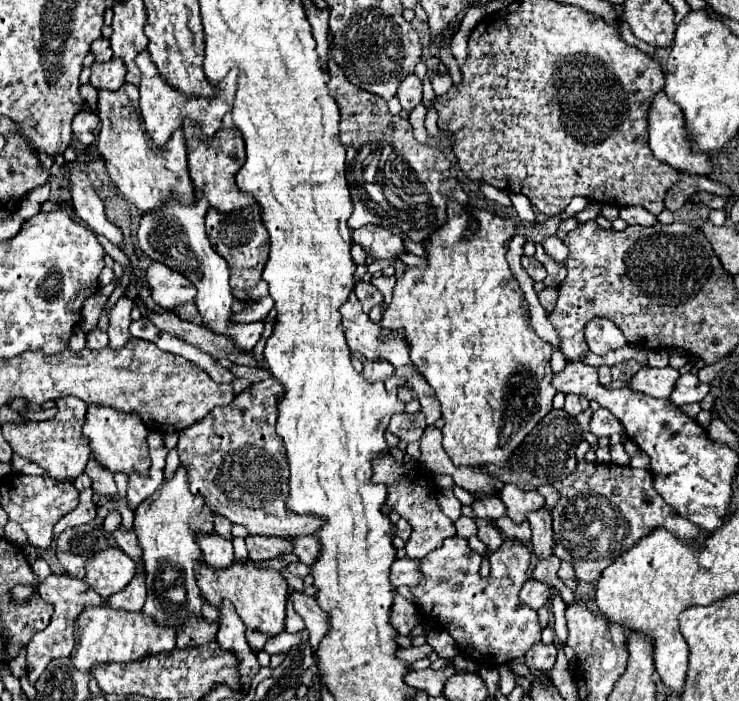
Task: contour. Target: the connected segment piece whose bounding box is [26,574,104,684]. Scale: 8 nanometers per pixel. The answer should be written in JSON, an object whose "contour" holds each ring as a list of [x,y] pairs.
{"contour":[[[50,574],[40,584],[38,594],[46,602],[50,602],[54,606],[54,614],[52,614],[50,624],[42,632],[36,632],[36,636],[32,636],[32,640],[28,642],[26,662],[28,662],[28,680],[30,680],[30,684],[34,684],[38,680],[38,676],[44,672],[48,662],[52,662],[54,658],[62,658],[62,656],[70,656],[72,654],[72,650],[74,650],[76,618],[80,616],[80,612],[84,612],[84,608],[104,604],[104,600],[84,580],[70,578],[70,576],[54,576],[54,574]]]}

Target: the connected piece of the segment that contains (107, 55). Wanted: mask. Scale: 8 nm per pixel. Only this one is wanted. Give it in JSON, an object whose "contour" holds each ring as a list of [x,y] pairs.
{"contour":[[[108,38],[94,40],[94,42],[90,44],[90,52],[96,56],[96,62],[108,62],[108,60],[112,58],[112,50],[110,50]]]}

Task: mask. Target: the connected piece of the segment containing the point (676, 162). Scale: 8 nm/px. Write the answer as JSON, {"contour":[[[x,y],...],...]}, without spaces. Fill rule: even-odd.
{"contour":[[[660,90],[656,92],[656,96],[652,98],[650,110],[648,110],[648,144],[654,152],[654,156],[662,162],[666,162],[668,166],[672,166],[674,170],[682,170],[682,172],[690,172],[690,174],[710,174],[712,172],[712,164],[710,158],[704,156],[702,152],[692,152],[688,146],[688,138],[682,132],[684,126],[684,118],[680,108],[668,100],[666,92]]]}

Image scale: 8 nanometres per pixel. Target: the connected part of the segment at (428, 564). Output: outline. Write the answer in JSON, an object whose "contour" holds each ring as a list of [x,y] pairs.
{"contour":[[[454,536],[444,540],[442,548],[420,560],[424,580],[412,588],[412,594],[422,616],[432,616],[438,628],[450,632],[460,654],[472,656],[478,666],[494,668],[522,658],[532,644],[540,642],[538,614],[518,598],[528,578],[528,566],[528,548],[520,542],[506,540],[490,556],[490,576],[480,578],[480,554],[472,552],[464,538]]]}

